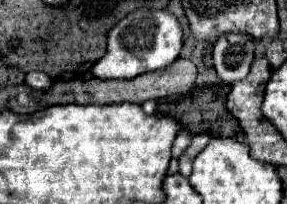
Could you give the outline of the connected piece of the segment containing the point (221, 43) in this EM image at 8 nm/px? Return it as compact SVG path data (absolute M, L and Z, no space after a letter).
M224 34L216 40L214 50L214 68L218 78L224 82L236 82L248 76L250 64L254 60L254 42L246 34Z

